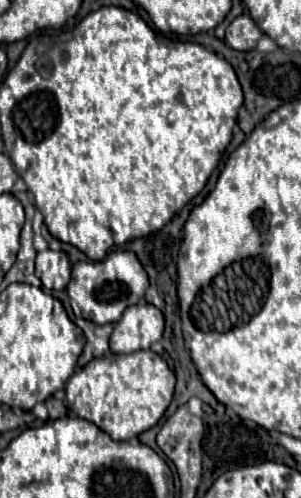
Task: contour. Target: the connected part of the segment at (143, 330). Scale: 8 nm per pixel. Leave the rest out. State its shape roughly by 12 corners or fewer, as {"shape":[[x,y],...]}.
{"shape":[[129,306],[115,322],[111,352],[147,350],[163,336],[155,306]]}

